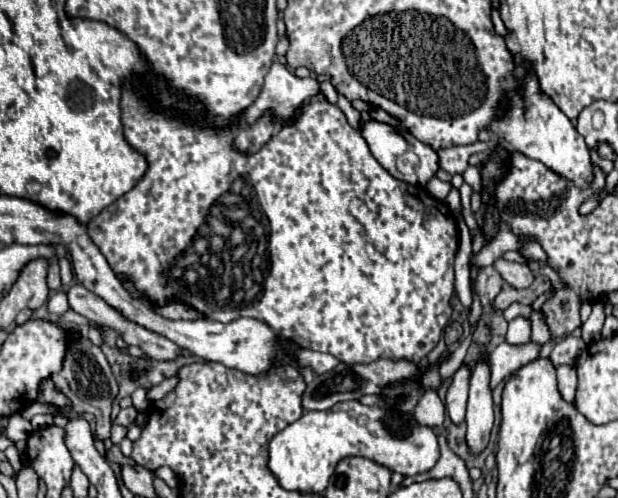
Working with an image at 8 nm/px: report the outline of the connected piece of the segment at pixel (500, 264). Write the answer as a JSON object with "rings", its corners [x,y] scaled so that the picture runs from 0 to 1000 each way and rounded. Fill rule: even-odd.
{"rings":[[[803,520],[799,536],[812,552],[812,560],[822,564],[835,580],[848,580],[848,576],[858,576],[864,568],[864,552],[861,552],[861,544],[858,544],[854,532],[825,528],[819,520]]]}

